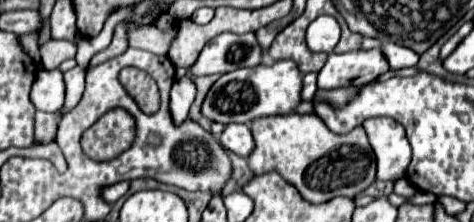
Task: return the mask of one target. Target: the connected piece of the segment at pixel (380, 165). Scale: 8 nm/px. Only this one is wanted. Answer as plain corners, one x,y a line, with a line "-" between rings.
371,117
363,123
377,157
377,179
397,181
411,161
411,145
403,125
391,117

